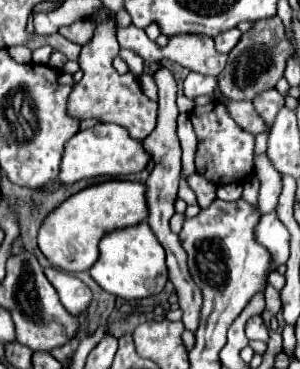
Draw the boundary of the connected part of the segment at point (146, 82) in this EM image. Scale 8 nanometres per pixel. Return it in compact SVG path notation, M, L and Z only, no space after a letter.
M143 73L143 75L139 77L139 81L141 81L141 87L143 87L143 93L145 93L151 101L157 101L157 87L155 87L153 77L151 77L149 73Z

